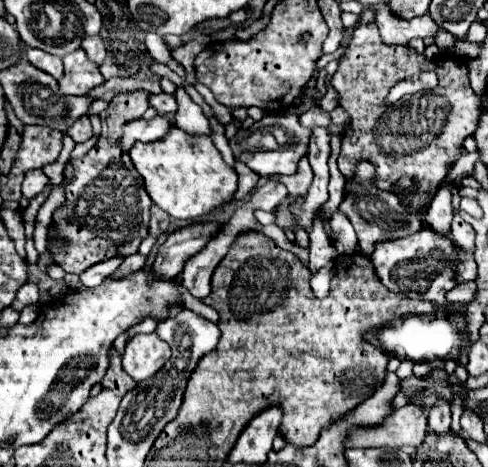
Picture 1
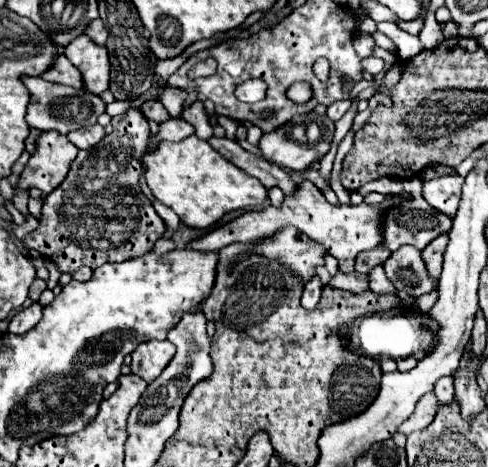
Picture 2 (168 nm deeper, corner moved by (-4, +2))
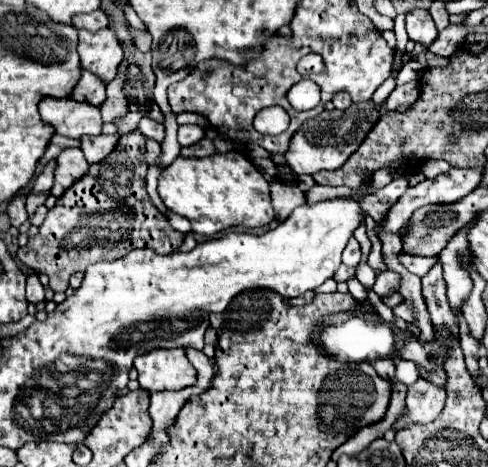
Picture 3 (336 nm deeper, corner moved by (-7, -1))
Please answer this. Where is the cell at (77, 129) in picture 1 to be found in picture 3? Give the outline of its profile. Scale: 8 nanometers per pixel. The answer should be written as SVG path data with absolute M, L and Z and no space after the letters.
M96 135L96 137L82 137L82 151L88 163L100 163L110 153L112 147L116 147L120 135Z

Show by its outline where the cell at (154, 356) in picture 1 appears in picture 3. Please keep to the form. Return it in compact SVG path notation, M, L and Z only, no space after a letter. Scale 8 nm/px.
M152 349L136 357L134 367L140 387L150 393L180 391L196 383L196 369L184 349Z

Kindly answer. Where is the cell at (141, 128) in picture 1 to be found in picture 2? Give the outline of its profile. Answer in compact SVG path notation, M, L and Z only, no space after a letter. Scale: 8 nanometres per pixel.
M169 118L165 120L165 124L159 124L159 132L151 134L151 142L163 142L163 140L171 140L171 142L181 142L183 138L193 134L193 126L187 124L185 120L179 118Z

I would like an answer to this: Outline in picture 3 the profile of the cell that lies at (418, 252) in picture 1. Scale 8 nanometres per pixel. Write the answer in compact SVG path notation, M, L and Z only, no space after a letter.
M384 271L376 277L376 283L374 283L372 289L374 289L376 295L380 295L384 299L384 297L396 293L398 287L400 287L400 277L394 271Z

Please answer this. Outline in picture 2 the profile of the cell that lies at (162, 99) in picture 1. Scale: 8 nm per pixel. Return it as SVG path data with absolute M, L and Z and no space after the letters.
M147 100L147 102L143 102L141 110L143 110L145 118L151 118L155 122L165 122L165 120L171 118L169 112L165 110L165 106L159 100Z

